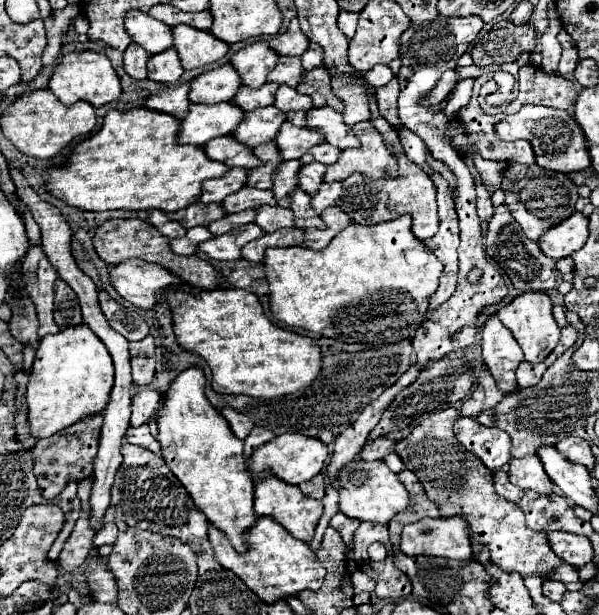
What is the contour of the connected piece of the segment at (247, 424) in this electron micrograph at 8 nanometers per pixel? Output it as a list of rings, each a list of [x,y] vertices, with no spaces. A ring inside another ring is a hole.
[[[223,408],[223,410],[221,410],[221,416],[229,422],[233,434],[235,434],[239,440],[245,440],[245,438],[249,436],[249,432],[251,432],[251,428],[253,428],[253,422],[249,420],[248,416],[239,414],[239,412],[231,410],[231,408]]]

